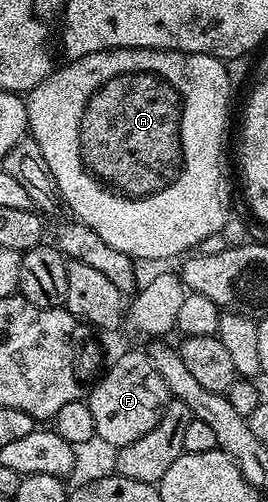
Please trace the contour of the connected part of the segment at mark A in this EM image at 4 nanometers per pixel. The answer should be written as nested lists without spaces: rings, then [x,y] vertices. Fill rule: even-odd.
[[[107,49],[61,65],[45,81],[28,90],[28,133],[41,148],[63,204],[72,208],[76,216],[73,218],[79,224],[93,229],[102,238],[102,243],[110,243],[114,251],[122,251],[122,255],[137,262],[164,261],[167,257],[195,250],[206,235],[214,235],[225,228],[228,221],[228,181],[224,178],[224,128],[228,125],[228,108],[232,105],[232,81],[224,65],[227,64],[221,58],[205,53],[179,53],[173,49]]]

